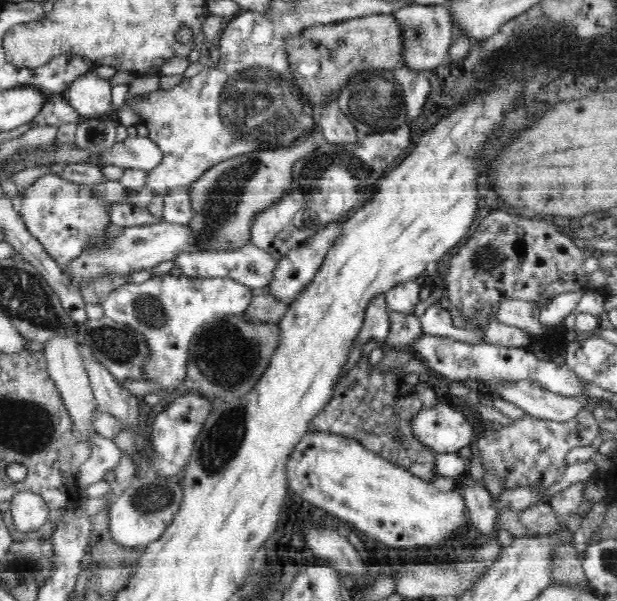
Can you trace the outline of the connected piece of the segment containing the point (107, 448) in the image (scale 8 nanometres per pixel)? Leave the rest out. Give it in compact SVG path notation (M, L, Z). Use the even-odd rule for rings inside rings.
M96 433L92 435L92 454L81 465L77 478L81 488L90 488L103 480L109 470L114 470L122 457L122 451L117 448L113 439L103 438Z

